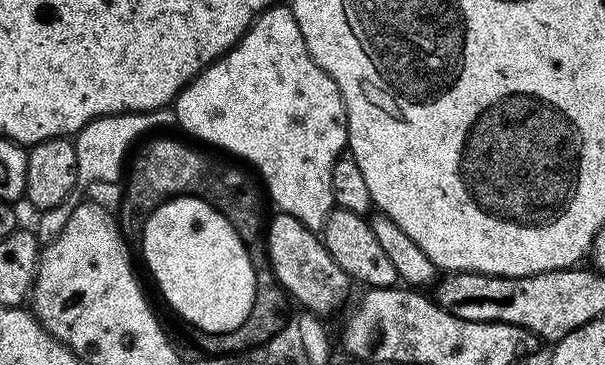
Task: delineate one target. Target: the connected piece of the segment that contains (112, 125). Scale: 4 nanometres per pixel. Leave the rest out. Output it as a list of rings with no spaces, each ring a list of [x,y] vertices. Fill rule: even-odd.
[[[168,110],[155,112],[122,112],[118,116],[98,116],[80,132],[75,133],[76,143],[76,175],[81,181],[92,184],[95,180],[101,180],[104,184],[112,184],[121,176],[129,159],[128,147],[139,138],[143,132],[151,128],[160,128],[163,124],[172,124],[173,113]],[[112,144],[120,144],[115,148]],[[124,159],[125,164],[124,164]]]

